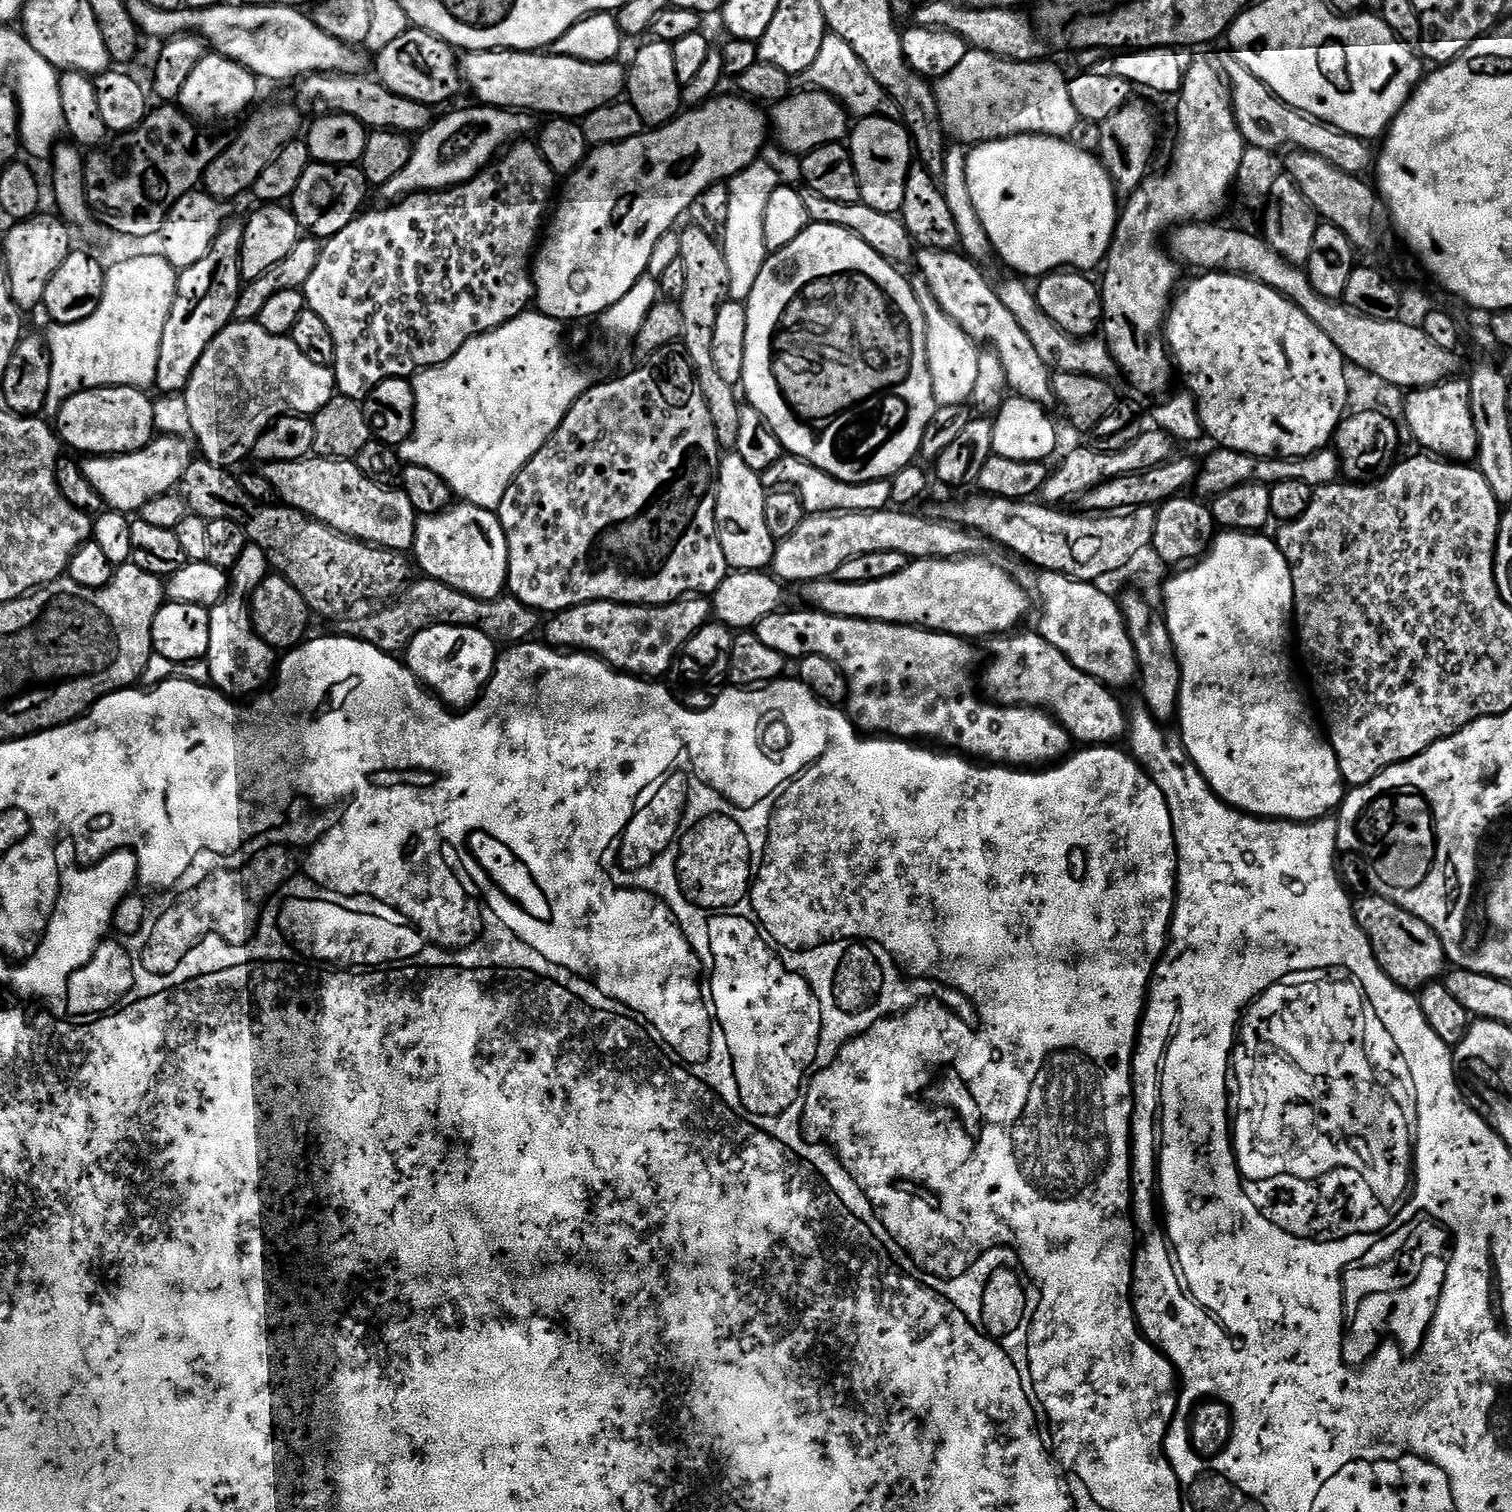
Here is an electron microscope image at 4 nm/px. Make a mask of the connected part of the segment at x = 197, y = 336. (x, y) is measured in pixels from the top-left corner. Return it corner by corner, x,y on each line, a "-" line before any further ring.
226,223
205,257
179,273
174,284
170,318
166,318
166,330
162,330
162,346
158,346
158,370
154,385
157,393
183,393
206,346
214,342
216,335
227,324
233,323
242,287
240,243
243,237
243,223

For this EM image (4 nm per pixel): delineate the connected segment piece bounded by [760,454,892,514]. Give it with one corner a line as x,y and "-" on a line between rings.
785,456
770,470
760,473
760,481
765,489
776,490
781,486
787,486
796,491
804,503
804,511
808,514
831,514
834,512
882,512
892,504
891,479
871,480
861,484
842,482
805,460
799,460
796,456

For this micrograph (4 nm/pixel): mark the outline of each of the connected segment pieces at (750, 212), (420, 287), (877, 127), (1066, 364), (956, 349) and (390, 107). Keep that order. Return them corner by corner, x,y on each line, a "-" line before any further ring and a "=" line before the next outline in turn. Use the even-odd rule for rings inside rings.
763,162
750,165
727,181
730,211
722,226
722,247
726,254
726,267
730,270
731,299
747,302
750,290
754,290
754,282
758,282
758,274
762,274
762,266
768,261
770,253
762,222
766,218
766,202
770,202
770,194
774,194
774,190
781,187
781,184
779,174
=
528,142
513,143
484,171
479,172
474,179
468,180
464,184
457,184
454,188
439,192
418,192
415,196
403,197
399,202
388,206
388,209
380,208
377,212
365,211
352,220
350,226
346,226
346,230
338,230
338,234
327,237
323,241
318,266
314,266
314,274
310,274
310,278
306,278
302,291
307,311
318,314
318,318
322,318
322,322
326,322
326,326
334,338
334,350
336,351
334,371
336,392
339,395
351,400
363,401
382,381
411,378
421,368
437,368
439,364
450,362
450,358
454,358
454,354
458,354
458,350
462,350
462,346
466,346
466,342
470,342
470,338
481,336
483,332
493,332
498,326
529,311
534,300
534,285
530,269
534,263
534,253
537,251
538,241
542,236
540,223
544,220
544,211
547,210
548,199
552,196
554,177
550,166
546,166
539,147
535,143
524,143
=
887,115
870,116
851,129
850,151
860,183
860,199
874,210
899,213
900,203
906,194
906,178
914,163
912,137
903,123
887,120
=
1012,279
1016,280
1004,280
1001,284
998,284
1002,306
1006,306
1006,310
1010,310
1010,314
1014,314
1014,319
1017,320
1018,326
1022,326
1023,332
1026,333
1026,338
1030,338
1034,350
1038,350
1039,356
1042,357
1042,362
1046,362
1049,370
1053,373
1086,374
1087,376
1102,378
1107,381
1113,379
1112,375
1117,375
1116,359
1112,357
1112,351
1103,339
1081,338
1058,330
1058,326
1054,326
1054,322
1050,322
1050,318
1046,318
1046,314
1042,311
1042,306
1038,306
1035,291
1031,287
1027,288
1024,285
1027,283
1023,279
=
913,275
911,282
914,298
918,298
918,306
922,306
922,314
926,322
926,354
937,405
945,408
968,404
974,394
974,382
978,378
978,358
981,349
977,341
971,340
966,330
962,330
962,326
958,326
958,322
951,320
946,310
942,310
942,306
938,306
938,298
934,298
924,276
=
313,74
303,81
300,93
294,101
301,113
313,112
313,117
353,116
369,130
387,130
405,134
419,134
433,123
433,109
427,104
419,104
410,98
402,98
386,90
378,82
367,84
360,76
341,76
339,74
-
413,132
413,133
412,133

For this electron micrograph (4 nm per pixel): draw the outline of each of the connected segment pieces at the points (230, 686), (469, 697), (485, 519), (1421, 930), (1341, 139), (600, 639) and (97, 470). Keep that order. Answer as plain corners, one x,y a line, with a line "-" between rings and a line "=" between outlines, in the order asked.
248,543
246,550
242,550
242,555
238,558
236,565
230,569
230,580
234,585
234,592
244,596
244,600
240,596
229,594
220,603
211,605
210,646
206,665
208,664
208,672
212,675
211,683
225,696
251,697
259,693
273,679
274,650
266,642
262,642
262,638
256,636
256,631
252,628
250,604
245,599
252,589
258,587
269,574
270,565
266,554
257,544
=
431,624
423,628
412,637
406,649
406,663
416,679
445,705
456,710
463,710
480,699
496,670
497,659
497,645
489,636
453,624
=
460,502
435,516
420,516
416,521
415,563
429,580
437,580
467,596
479,600
496,600
505,595
508,587
508,543
500,525
500,517
491,508
479,508
467,502
=
1375,894
1367,895
1355,901
1354,911
1362,934
1366,934
1374,950
1378,966
1382,966
1384,973
1399,988
1419,990
1427,984
1437,983
1446,972
1444,947
1438,934
1434,934
1434,930
1430,930
1422,918
1410,914
1402,906
=
1235,55
1220,56
1220,64
1224,67
1224,75
1228,77
1228,88
1232,92
1232,109
1238,122
1238,130
1242,130
1242,138
1249,148
1261,148
1273,153
1283,153
1285,150
1313,152
1318,158
1326,158
1338,170
1353,174
1364,174
1374,164
1374,152
1369,141
1360,140
1356,136
1346,134
1337,128
1331,128
1326,122
1308,116
1304,112
1291,108
1282,102
1268,89
=
685,598
682,600
675,600
672,604
653,604
651,606
645,606
642,604
615,604
609,600
595,600
589,604
579,604
573,608
568,608
565,612
557,612
551,617
552,620
543,625
542,636
551,647
557,650
579,650
585,654
591,654
600,657
601,660
608,663
611,668
615,668
617,672
623,672
625,674
631,674
639,676
641,678
660,678
660,675
667,670
668,667
673,667
674,661
679,657
683,646
690,637
697,632
697,630
706,623
709,623
710,617
713,615
712,605
707,599
704,598
=
160,434
142,450
121,456
93,456
83,461
82,467
86,478
90,478
90,486
98,490
111,511
136,514
146,502
154,502
154,498
173,491
193,459
191,439

